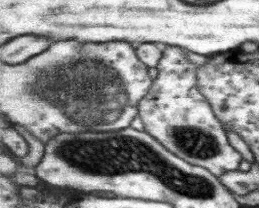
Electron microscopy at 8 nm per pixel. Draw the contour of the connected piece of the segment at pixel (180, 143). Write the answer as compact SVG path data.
M168 46L160 60L158 75L147 97L139 103L139 113L144 129L154 135L164 147L182 156L188 163L208 168L212 174L240 169L242 155L228 143L228 135L212 104L199 85L199 67L188 61L188 50Z

